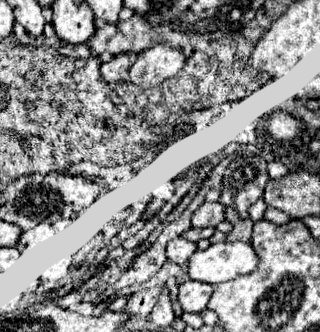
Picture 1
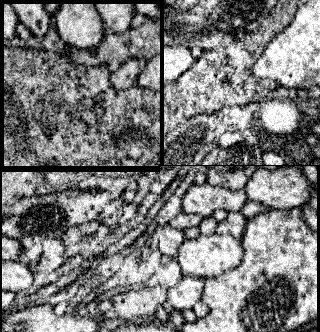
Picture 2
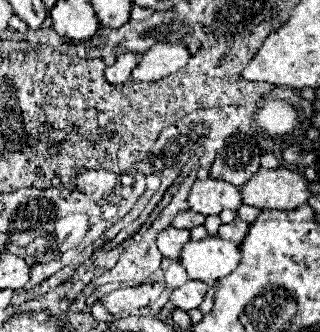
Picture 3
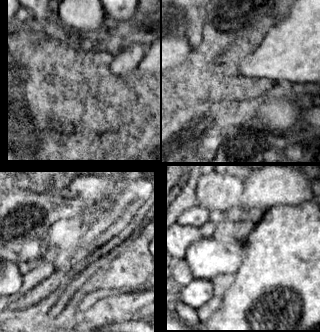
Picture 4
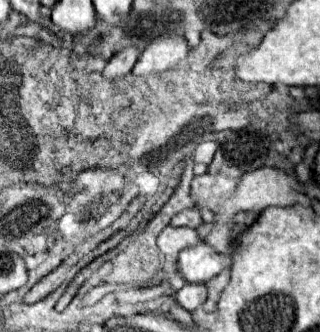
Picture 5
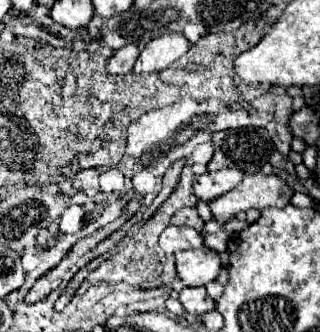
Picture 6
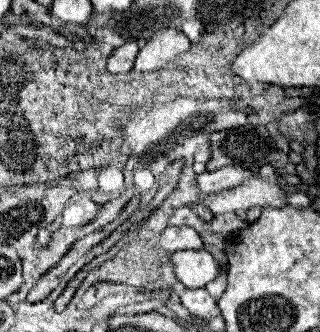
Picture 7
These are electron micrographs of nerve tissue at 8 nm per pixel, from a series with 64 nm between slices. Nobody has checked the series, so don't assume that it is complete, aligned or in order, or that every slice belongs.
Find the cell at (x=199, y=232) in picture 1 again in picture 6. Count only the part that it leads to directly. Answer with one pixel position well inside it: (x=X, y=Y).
(x=189, y=217)

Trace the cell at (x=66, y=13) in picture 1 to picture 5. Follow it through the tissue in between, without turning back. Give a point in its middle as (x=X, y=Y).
(x=74, y=13)

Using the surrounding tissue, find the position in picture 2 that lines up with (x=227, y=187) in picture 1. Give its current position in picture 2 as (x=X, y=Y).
(x=215, y=175)

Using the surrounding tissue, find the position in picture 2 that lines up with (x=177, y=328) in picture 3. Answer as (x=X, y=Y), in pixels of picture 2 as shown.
(x=174, y=327)

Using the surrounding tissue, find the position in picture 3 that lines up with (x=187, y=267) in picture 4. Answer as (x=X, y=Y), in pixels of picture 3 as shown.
(x=180, y=270)

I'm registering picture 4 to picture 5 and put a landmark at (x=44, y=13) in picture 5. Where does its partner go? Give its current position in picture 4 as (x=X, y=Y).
(x=51, y=7)

